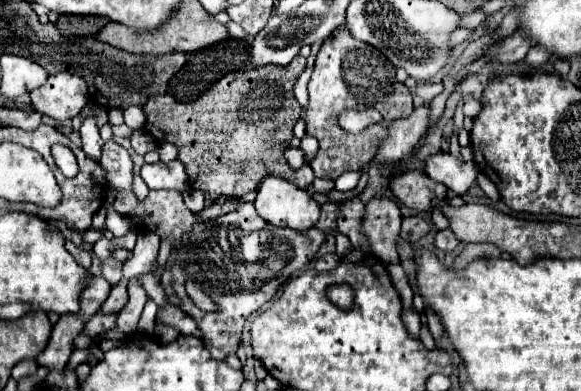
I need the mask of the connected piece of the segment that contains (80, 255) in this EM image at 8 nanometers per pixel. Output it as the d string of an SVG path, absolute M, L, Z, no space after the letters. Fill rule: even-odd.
M67 240L67 242L65 242L65 246L67 246L67 250L75 256L75 260L77 260L85 270L89 270L89 266L91 266L91 254L89 254L87 250L83 250L83 248L75 246L71 240Z

